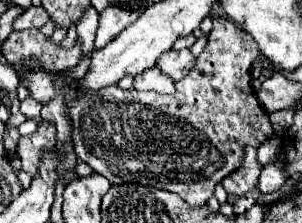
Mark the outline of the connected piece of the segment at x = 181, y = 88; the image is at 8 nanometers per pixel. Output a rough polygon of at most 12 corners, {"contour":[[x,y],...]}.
{"contour":[[215,17],[173,95],[55,87],[75,155],[201,207],[273,133],[253,37]]}

